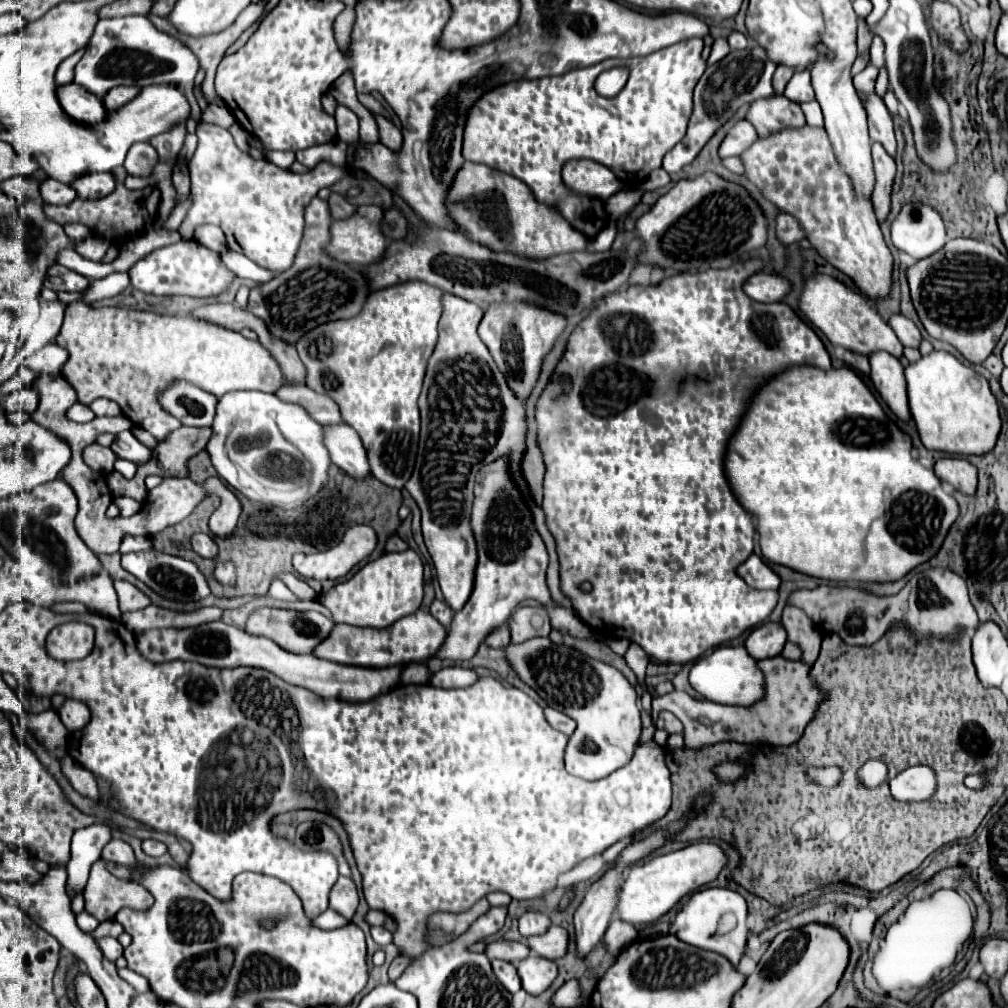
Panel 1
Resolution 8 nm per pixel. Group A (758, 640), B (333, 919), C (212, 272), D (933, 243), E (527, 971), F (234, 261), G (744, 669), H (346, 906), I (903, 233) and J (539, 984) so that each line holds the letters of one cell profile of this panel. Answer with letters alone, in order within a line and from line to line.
A
B
C
D I
E J
F
G
H

